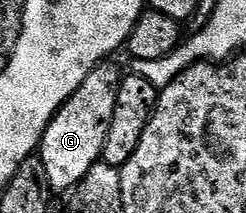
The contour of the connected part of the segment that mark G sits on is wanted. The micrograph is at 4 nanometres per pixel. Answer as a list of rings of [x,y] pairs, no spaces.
[[[110,59],[101,61],[90,72],[88,79],[84,79],[84,83],[80,83],[76,92],[62,104],[44,131],[36,153],[44,163],[44,175],[48,175],[51,194],[69,194],[77,189],[84,175],[88,175],[88,171],[92,171],[92,167],[102,161],[104,143],[112,127],[116,95],[124,76],[123,70],[118,70],[112,62]]]

